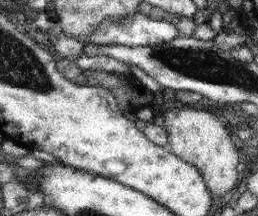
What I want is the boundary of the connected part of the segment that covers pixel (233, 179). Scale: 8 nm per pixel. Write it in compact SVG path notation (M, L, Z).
M199 105L173 108L163 113L164 126L169 135L169 149L200 169L208 183L213 199L225 197L231 189L235 189L239 181L239 166L241 166L241 151L231 141L231 133L227 133L225 125L216 114L204 110Z

